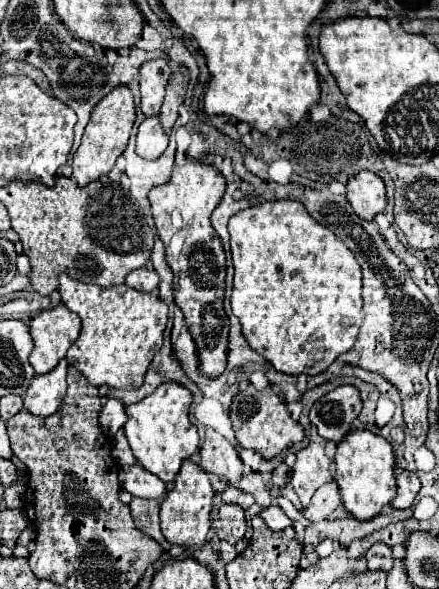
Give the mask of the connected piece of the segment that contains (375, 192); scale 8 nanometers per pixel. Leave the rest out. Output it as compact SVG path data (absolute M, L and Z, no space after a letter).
M359 171L353 179L347 181L347 201L361 219L371 221L387 205L381 177L371 171Z

